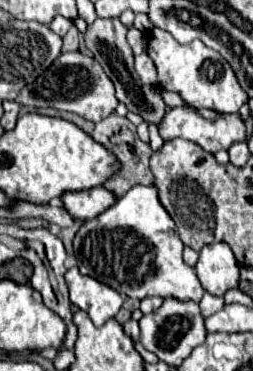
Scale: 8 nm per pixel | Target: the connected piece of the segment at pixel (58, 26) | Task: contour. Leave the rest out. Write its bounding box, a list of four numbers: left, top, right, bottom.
[49,17,73,37]

